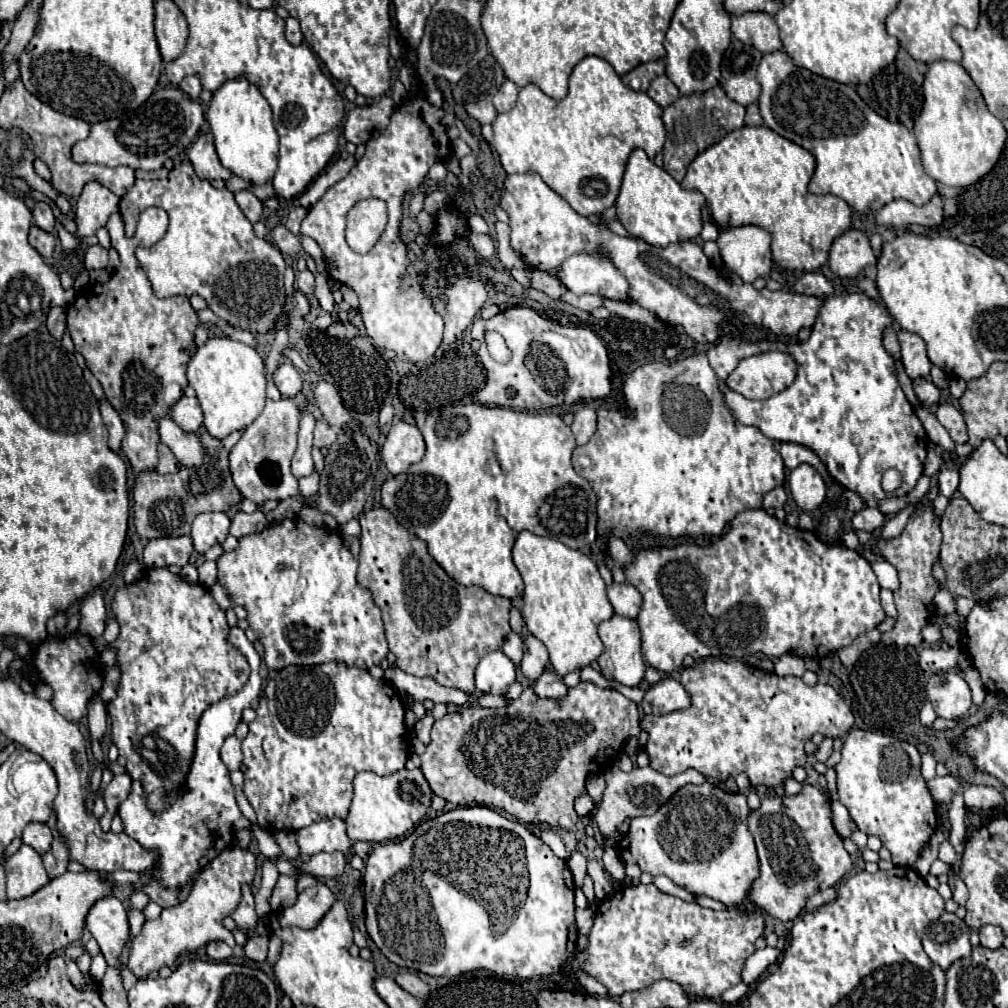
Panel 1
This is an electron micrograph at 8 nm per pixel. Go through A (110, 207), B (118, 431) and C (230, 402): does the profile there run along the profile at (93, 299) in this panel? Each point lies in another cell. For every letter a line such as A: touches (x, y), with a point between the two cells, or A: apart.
A: touches (110, 216)
B: touches (117, 412)
C: touches (188, 364)

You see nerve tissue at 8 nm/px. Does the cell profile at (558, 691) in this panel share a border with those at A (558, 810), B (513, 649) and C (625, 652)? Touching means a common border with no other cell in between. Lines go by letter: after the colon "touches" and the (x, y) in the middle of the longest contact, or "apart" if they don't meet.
A: touches (547, 697)
B: apart
C: apart

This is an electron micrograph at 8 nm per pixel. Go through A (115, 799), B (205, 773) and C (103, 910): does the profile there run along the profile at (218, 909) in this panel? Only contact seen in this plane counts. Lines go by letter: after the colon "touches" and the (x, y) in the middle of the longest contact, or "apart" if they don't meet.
A: apart
B: touches (207, 865)
C: touches (131, 971)

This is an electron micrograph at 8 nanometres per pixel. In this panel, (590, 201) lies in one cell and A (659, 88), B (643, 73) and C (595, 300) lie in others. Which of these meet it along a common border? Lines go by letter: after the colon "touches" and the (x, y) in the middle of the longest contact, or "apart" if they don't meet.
A: touches (654, 100)
B: touches (630, 87)
C: apart

